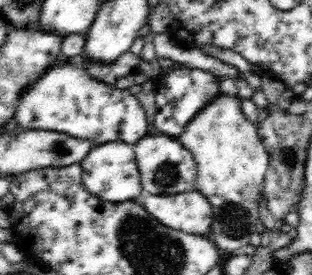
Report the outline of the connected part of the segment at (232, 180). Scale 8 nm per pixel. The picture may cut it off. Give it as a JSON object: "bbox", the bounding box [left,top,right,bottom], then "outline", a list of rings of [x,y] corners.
{"bbox":[177,94,269,255],"outline":[[[220,94],[185,125],[177,138],[195,157],[195,189],[212,206],[212,223],[206,237],[226,255],[256,241],[262,228],[260,199],[268,179],[269,157],[258,129],[244,117],[240,97]]]}

